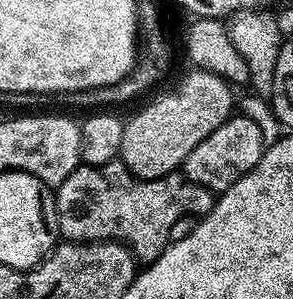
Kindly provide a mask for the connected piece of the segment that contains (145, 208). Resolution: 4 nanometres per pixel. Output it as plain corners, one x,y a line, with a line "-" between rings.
79,165
64,182
56,188
54,204
58,214
58,233
63,240
71,243
112,243
121,244
139,264
155,263
164,253
164,249
171,242
175,234
174,226
186,214
201,217
207,215
214,208
216,199
211,192
195,187
189,179
181,174
165,175
162,179
148,179
145,181
129,181
125,183
114,175
107,173
100,167

